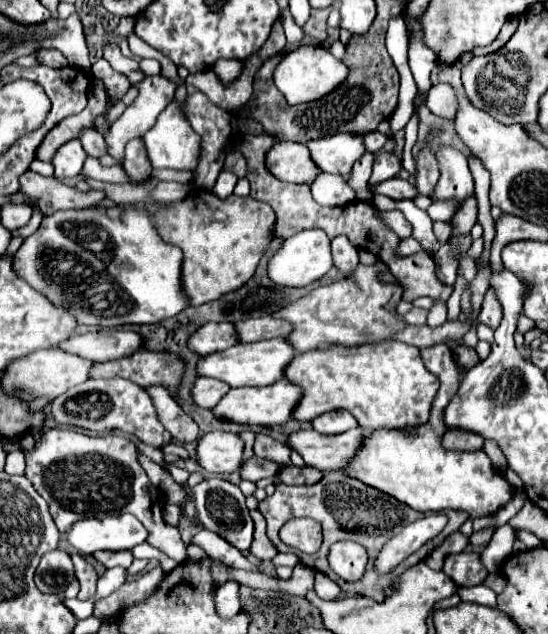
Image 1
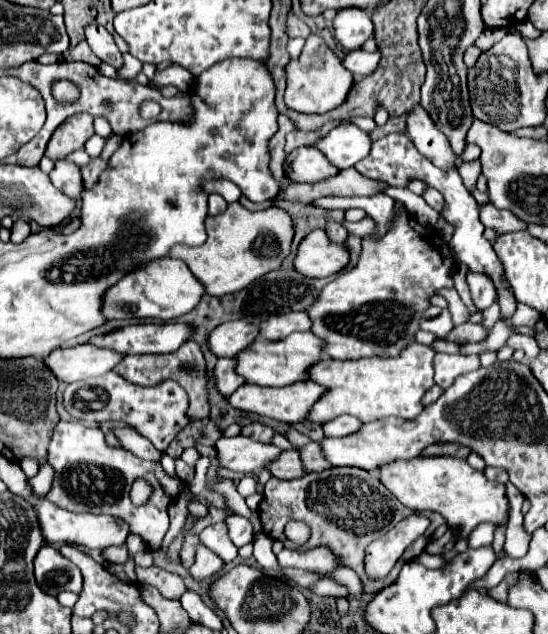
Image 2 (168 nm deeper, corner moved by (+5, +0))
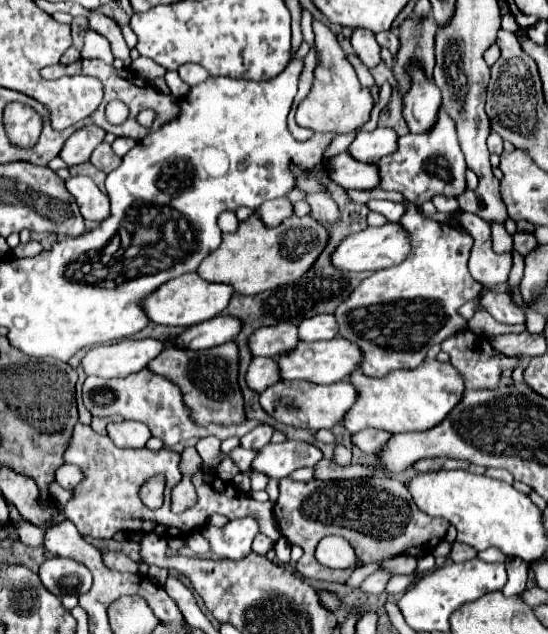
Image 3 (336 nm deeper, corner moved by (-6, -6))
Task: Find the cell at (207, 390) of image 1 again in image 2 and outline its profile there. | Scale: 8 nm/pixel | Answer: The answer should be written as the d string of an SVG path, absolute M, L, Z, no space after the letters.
M218 359L216 367L214 367L216 391L224 397L228 397L232 391L236 391L244 383L244 379L240 375L236 375L232 365L234 365L234 359Z

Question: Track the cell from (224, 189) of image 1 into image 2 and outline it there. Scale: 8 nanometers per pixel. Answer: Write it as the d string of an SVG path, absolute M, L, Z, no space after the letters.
M212 193L212 195L208 195L208 213L210 215L220 215L224 209L226 209L226 201L224 201L224 197L222 195L218 195L218 193Z

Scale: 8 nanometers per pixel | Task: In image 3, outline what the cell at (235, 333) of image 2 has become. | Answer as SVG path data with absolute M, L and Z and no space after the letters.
M279 323L271 327L261 327L249 339L249 347L253 355L259 357L277 357L287 351L293 351L299 343L297 327L293 323Z

